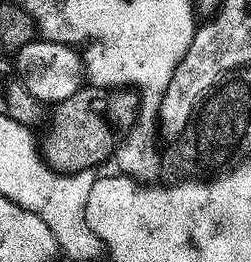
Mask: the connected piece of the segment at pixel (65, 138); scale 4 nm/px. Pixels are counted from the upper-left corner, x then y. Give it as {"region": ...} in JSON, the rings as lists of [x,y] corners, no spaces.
{"region":[[[93,84],[72,92],[68,100],[57,103],[50,114],[46,131],[40,134],[40,153],[47,166],[56,174],[75,174],[94,170],[109,159],[116,149],[114,133],[122,126],[118,106],[110,99],[111,91]]]}

